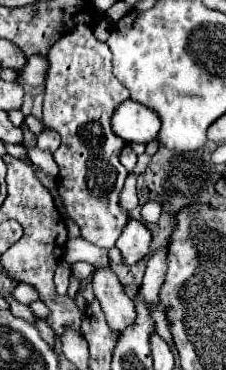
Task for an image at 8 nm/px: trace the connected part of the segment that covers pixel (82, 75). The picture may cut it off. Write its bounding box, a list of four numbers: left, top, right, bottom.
[43,26,129,248]

